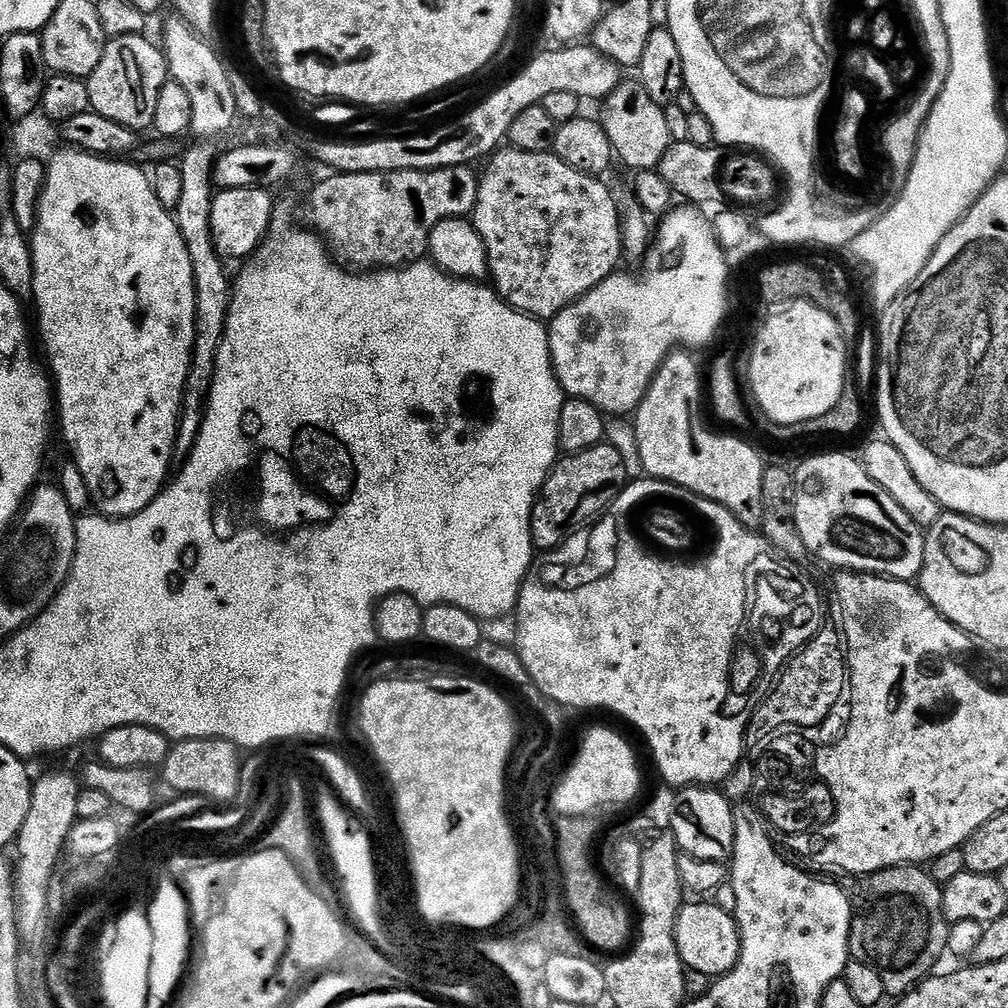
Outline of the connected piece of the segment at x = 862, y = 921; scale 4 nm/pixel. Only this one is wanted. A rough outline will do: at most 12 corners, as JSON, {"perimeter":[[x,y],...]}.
{"perimeter":[[899,864],[850,888],[851,959],[919,982],[950,948],[944,890]]}

